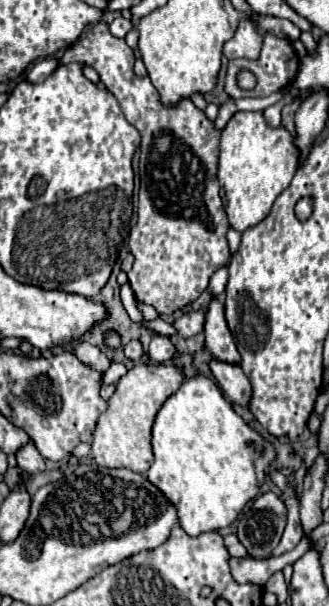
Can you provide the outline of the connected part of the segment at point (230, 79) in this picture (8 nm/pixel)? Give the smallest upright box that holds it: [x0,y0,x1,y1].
[224,34,298,98]

